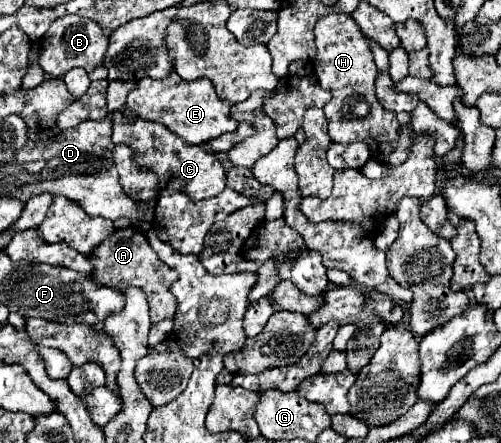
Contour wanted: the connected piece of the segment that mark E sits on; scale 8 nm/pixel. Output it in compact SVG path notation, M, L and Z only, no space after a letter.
M168 74L166 78L140 78L126 98L126 106L136 112L142 120L152 120L164 124L170 132L180 136L186 144L204 144L218 138L224 132L238 128L238 122L230 118L230 102L222 102L214 90L214 84L206 78L186 82L178 74Z

